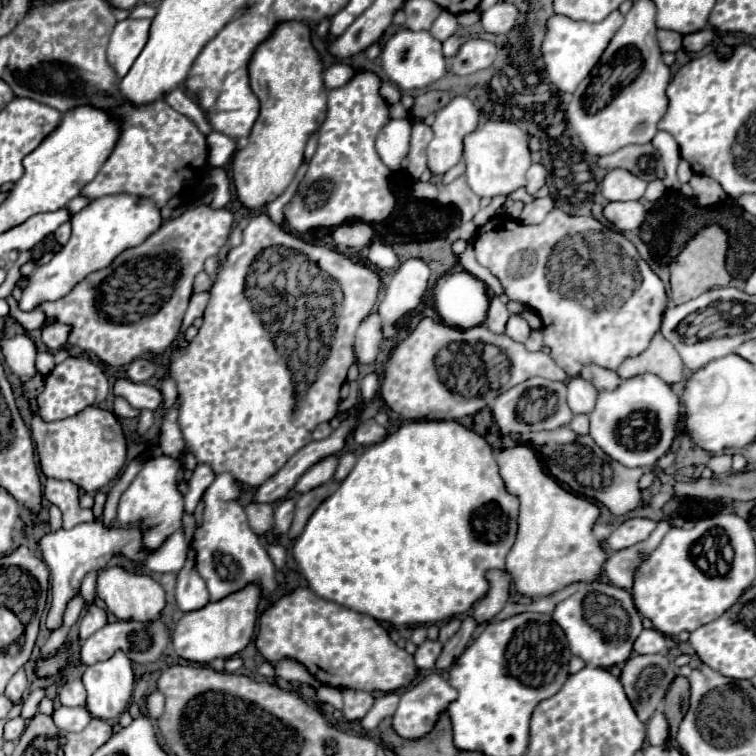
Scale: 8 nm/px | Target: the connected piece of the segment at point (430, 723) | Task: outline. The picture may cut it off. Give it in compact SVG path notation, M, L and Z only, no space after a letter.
M431 673L431 675L423 677L417 685L403 691L401 701L397 705L397 711L393 715L393 729L405 739L417 739L417 737L427 735L435 727L439 715L443 711L447 711L449 703L455 701L455 697L457 697L455 689L439 673Z

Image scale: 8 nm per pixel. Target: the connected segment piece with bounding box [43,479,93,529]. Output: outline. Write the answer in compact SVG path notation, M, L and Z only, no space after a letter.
M47 479L43 495L47 501L55 503L63 513L63 529L73 529L79 523L93 521L91 509L81 509L79 505L79 487L71 481Z

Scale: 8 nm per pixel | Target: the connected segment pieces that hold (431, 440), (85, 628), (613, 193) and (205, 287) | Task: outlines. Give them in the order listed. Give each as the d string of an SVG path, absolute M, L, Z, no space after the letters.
M411 421L401 425L395 433L387 435L381 443L367 447L359 455L347 479L339 485L339 489L331 497L327 497L317 507L305 531L295 539L293 557L303 577L307 579L309 587L327 601L335 601L357 613L365 613L377 621L387 621L393 625L427 625L437 621L449 621L451 617L469 611L475 601L485 597L485 593L489 591L489 581L485 579L487 571L505 569L505 557L513 547L517 535L517 513L519 513L519 499L515 495L509 495L509 491L505 489L491 445L481 435L465 429L455 421Z
M89 605L85 617L81 619L81 625L79 625L79 637L85 641L89 635L93 635L95 631L99 631L105 625L107 625L105 609L101 609L97 605Z
M613 169L605 175L601 193L607 201L637 201L643 197L647 183L625 169Z
M201 271L197 277L195 277L195 283L193 283L193 293L201 293L201 291L209 291L211 289L211 285L213 285L213 281L211 281L211 277L205 273L205 271Z

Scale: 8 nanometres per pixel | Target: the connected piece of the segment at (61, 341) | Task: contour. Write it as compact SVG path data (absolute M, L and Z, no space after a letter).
M53 321L53 323L47 323L47 325L43 327L43 337L41 337L41 339L43 339L43 343L45 343L51 351L59 351L61 347L65 347L69 333L71 333L71 327L69 327L69 325L63 325L63 323Z

